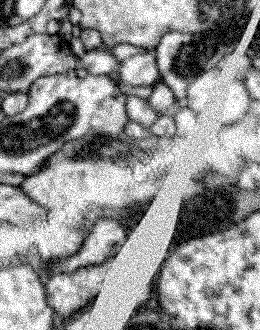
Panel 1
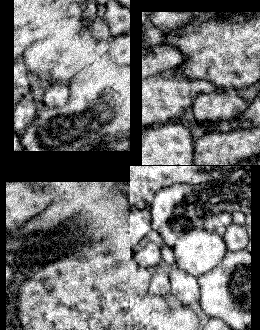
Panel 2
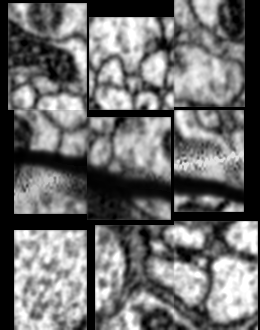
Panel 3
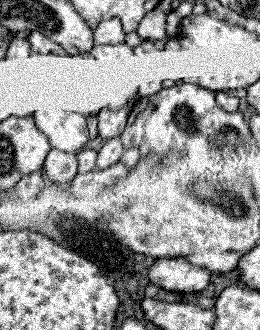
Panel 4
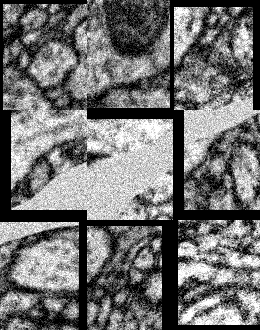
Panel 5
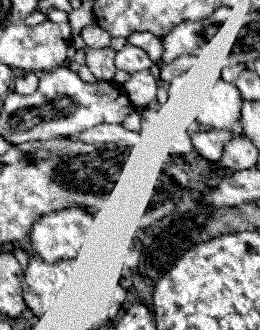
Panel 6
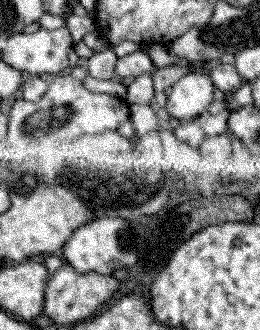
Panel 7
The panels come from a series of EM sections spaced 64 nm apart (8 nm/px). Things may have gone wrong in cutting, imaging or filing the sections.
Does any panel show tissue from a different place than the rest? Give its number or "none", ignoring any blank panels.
5

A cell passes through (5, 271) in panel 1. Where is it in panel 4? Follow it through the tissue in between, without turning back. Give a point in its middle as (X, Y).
(244, 317)

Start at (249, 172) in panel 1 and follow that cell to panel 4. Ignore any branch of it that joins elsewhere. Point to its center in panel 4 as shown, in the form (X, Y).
(29, 187)

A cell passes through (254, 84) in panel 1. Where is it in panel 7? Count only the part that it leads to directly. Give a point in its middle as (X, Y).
(226, 77)

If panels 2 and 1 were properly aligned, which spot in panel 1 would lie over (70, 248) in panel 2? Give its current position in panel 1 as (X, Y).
(206, 229)

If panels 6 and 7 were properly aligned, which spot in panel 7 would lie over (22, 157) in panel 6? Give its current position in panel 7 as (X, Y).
(55, 166)

